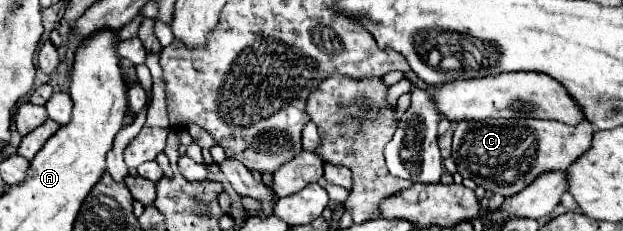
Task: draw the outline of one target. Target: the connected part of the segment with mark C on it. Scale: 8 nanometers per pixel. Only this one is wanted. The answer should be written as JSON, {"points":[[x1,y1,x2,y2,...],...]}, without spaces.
{"points":[[504,119,504,121,460,121,452,139,452,159,464,179,472,179,486,191,512,197,528,187,538,175,560,171,572,165,592,147,594,127,588,121,564,125,542,119]]}

